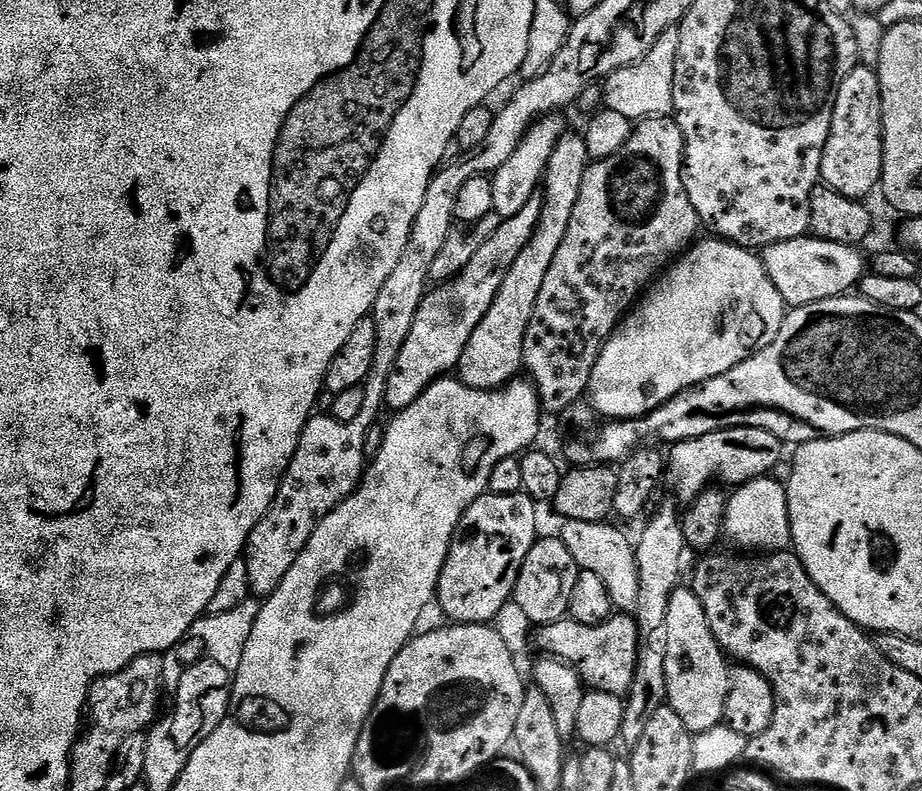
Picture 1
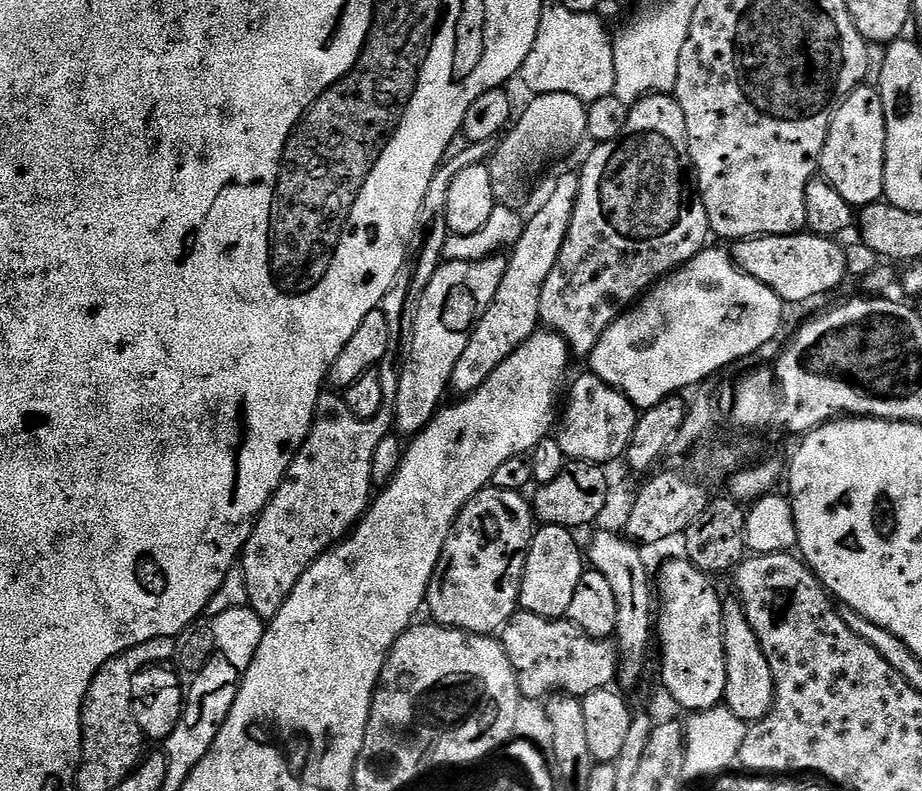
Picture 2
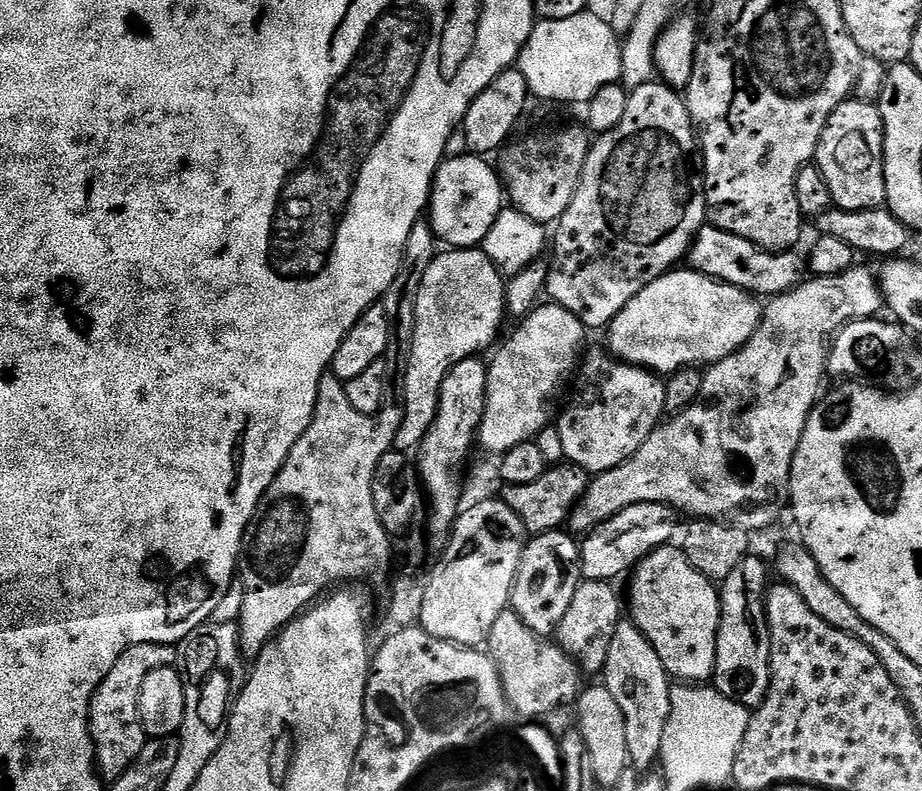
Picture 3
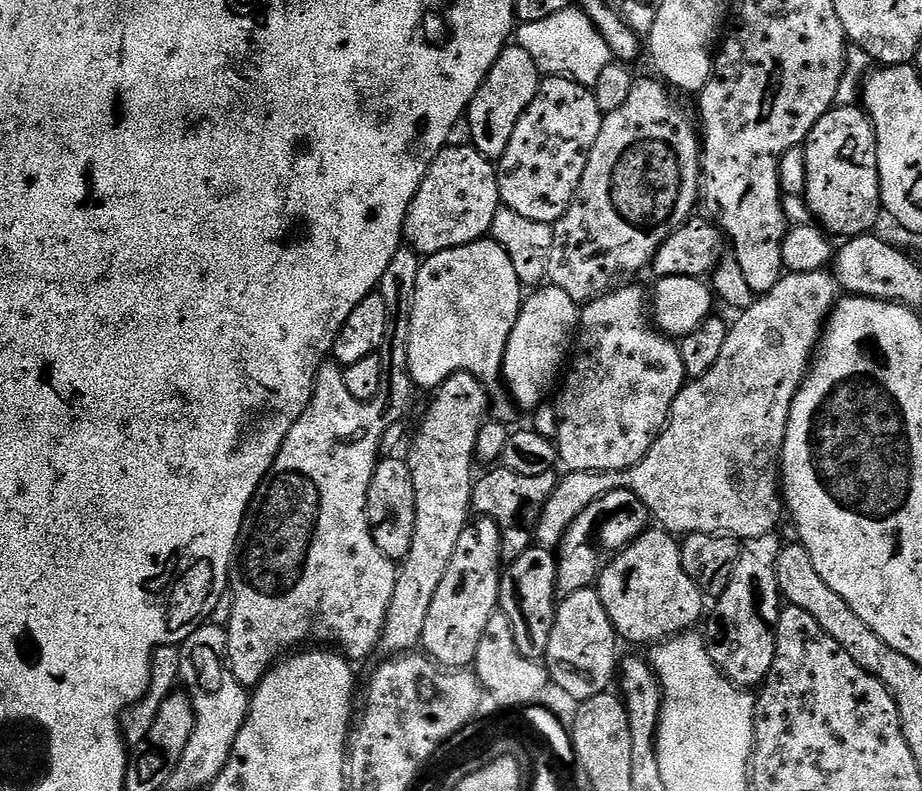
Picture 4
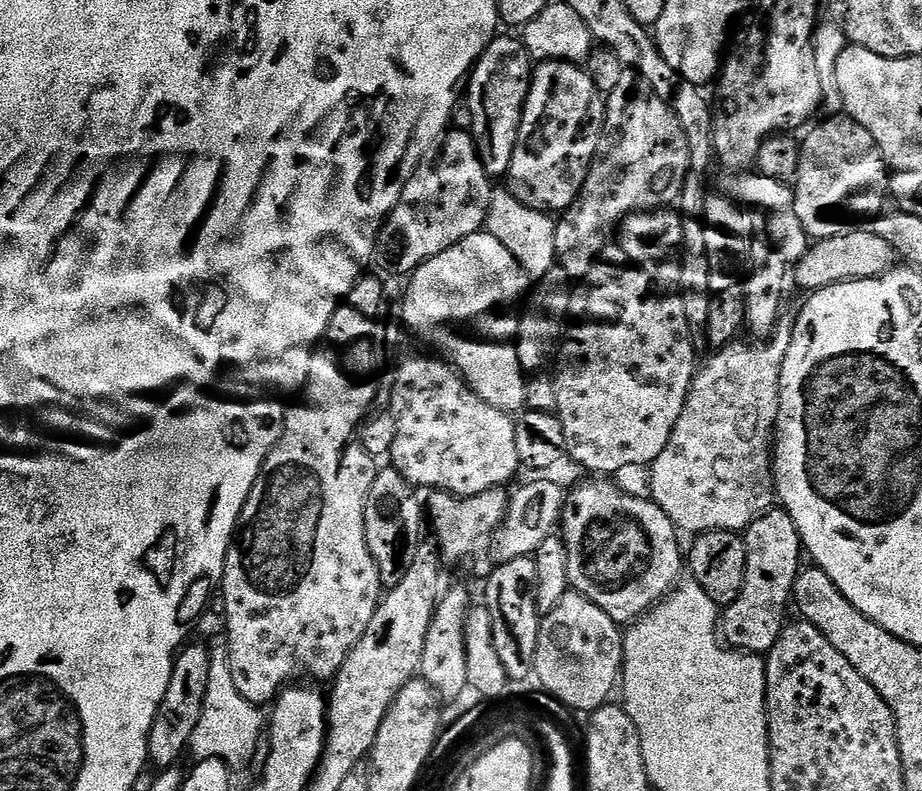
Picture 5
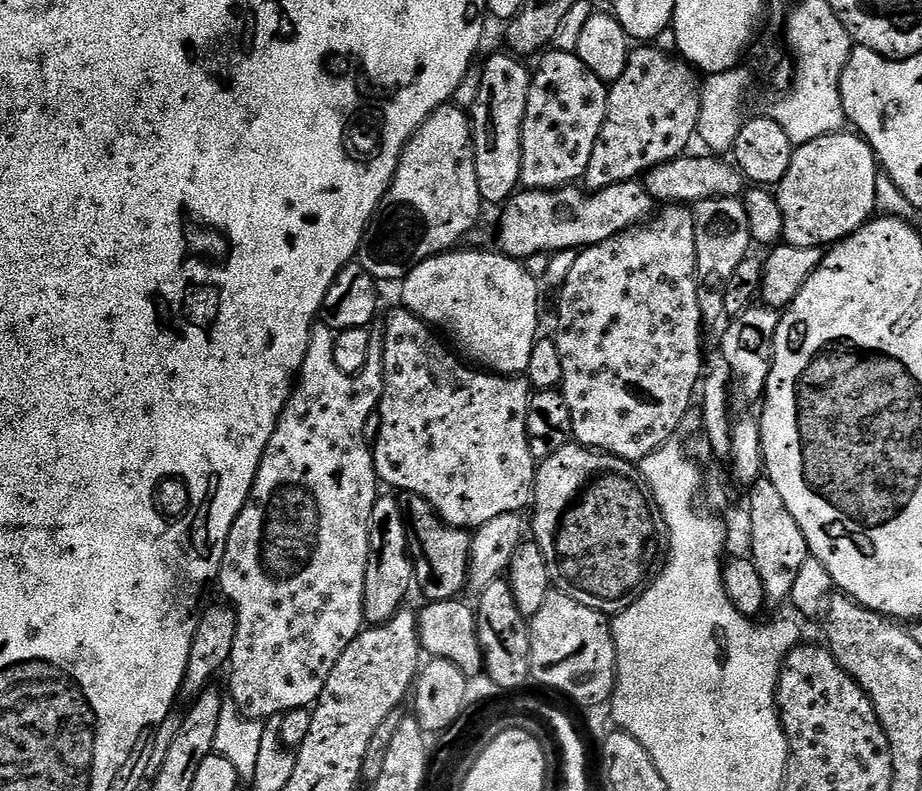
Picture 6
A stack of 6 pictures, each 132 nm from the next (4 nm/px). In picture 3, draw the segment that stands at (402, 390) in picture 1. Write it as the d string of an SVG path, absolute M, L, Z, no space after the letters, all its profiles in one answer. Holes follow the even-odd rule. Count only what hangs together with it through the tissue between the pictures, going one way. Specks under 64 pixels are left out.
M479 247L444 250L430 262L418 290L414 342L406 357L408 373L402 382L404 417L402 426L398 426L396 450L408 454L419 449L438 410L438 394L449 370L466 358L479 357L483 348L491 349L497 343L496 335L506 317L505 287L500 269Z

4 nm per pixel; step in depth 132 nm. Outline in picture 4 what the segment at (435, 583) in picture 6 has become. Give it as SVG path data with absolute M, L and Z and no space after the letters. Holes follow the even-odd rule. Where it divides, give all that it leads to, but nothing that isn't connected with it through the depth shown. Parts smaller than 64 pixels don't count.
M496 466L493 472L477 479L472 486L472 506L481 517L492 520L502 533L502 560L505 565L512 564L526 550L533 547L534 532L531 527L524 525L524 515L528 507L539 510L546 506L550 494L554 494L558 479L555 471L531 476L530 474L514 474L514 470L503 466Z

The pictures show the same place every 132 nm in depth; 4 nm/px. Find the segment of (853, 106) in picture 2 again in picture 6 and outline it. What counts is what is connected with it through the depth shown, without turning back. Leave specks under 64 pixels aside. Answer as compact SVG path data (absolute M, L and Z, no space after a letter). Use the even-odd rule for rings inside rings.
M855 131L831 132L799 145L792 153L790 170L774 188L782 210L783 243L823 249L857 232L876 212L877 175L876 151Z

